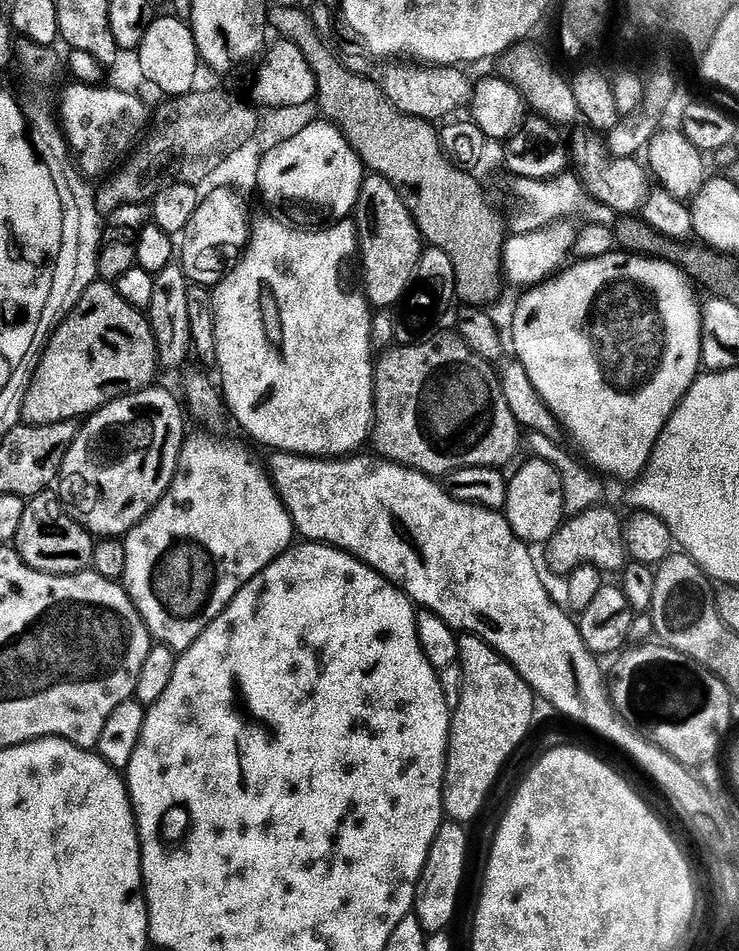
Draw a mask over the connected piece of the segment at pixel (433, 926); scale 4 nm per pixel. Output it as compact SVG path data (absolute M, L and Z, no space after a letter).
M446 820L441 824L439 832L435 836L435 842L431 846L421 883L417 885L414 912L424 931L428 934L445 931L454 918L458 896L466 874L468 848L470 846L468 834L464 828L465 825L459 821Z

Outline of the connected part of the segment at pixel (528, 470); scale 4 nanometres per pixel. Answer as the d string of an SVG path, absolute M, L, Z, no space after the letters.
M529 458L508 480L508 497L503 511L519 540L529 546L547 545L548 539L565 523L562 478L550 462Z

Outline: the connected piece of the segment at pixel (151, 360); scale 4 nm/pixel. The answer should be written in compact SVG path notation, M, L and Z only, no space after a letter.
M97 282L91 284L90 287L84 291L82 298L77 302L75 308L68 313L68 317L56 327L55 332L52 334L52 339L48 341L47 346L44 347L44 351L40 353L40 361L36 367L36 373L32 376L32 384L28 387L28 393L25 398L24 410L22 413L23 423L61 424L67 420L76 422L81 418L87 418L91 416L92 413L105 408L111 400L116 400L119 396L128 396L131 392L141 392L144 388L153 387L155 380L152 379L156 376L156 370L158 371L156 338L155 334L152 332L149 317L145 315L141 309L135 308L130 302L126 302L126 299L122 298L122 294L119 293L118 288L111 283Z

